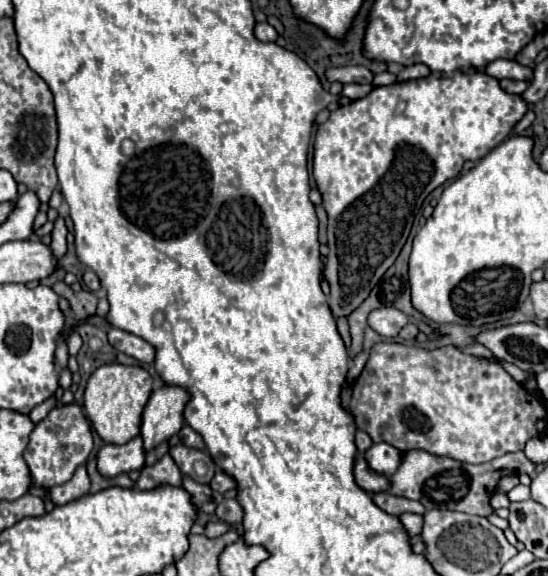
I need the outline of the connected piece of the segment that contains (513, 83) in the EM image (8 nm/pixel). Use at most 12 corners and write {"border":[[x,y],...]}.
{"border":[[501,80],[501,88],[511,94],[523,94],[529,80]]}

